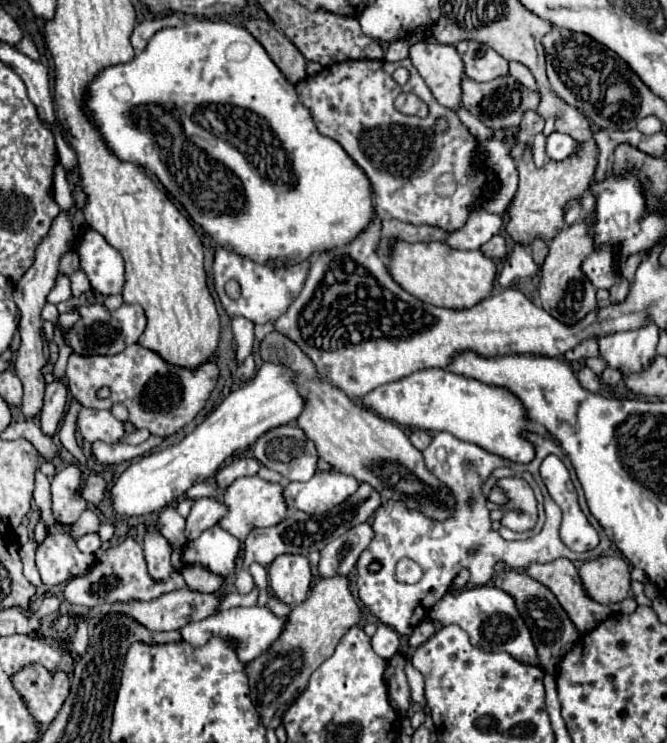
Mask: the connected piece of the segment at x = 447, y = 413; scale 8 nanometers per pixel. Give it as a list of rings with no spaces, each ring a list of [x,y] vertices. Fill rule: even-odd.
[[[422,369],[398,381],[380,385],[362,397],[362,405],[398,425],[424,431],[448,431],[462,441],[480,445],[494,455],[514,463],[530,463],[534,447],[520,437],[526,429],[522,403],[502,387],[490,387],[476,379],[456,375],[444,369]]]

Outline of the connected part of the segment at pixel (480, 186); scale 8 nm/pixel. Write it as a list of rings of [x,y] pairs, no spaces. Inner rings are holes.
[[[410,59],[398,61],[398,63],[388,63],[388,61],[342,61],[334,63],[330,67],[324,67],[320,73],[302,79],[296,85],[300,103],[310,109],[312,119],[318,127],[318,131],[342,145],[342,149],[354,159],[354,163],[366,173],[366,177],[372,183],[374,189],[374,203],[376,203],[376,213],[380,219],[400,219],[408,221],[414,225],[436,225],[446,231],[456,231],[466,223],[468,213],[476,207],[478,197],[486,193],[486,189],[494,187],[494,175],[474,169],[474,149],[476,149],[476,139],[468,133],[468,129],[458,121],[458,115],[440,105],[434,95],[430,93],[428,85],[424,79],[418,75],[418,71],[410,65]],[[398,67],[406,67],[410,71],[410,79],[406,85],[398,85],[392,79],[392,73]],[[400,93],[414,93],[418,95],[426,105],[428,105],[428,117],[416,117],[416,115],[404,115],[394,107],[394,99]],[[438,117],[448,119],[448,131],[446,135],[436,135],[434,133],[434,121]],[[444,173],[454,175],[456,179],[456,191],[450,197],[442,197],[436,193],[436,179]]]

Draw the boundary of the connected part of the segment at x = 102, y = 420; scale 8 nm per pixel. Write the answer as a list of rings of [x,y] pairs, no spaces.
[[[84,407],[78,415],[78,429],[82,437],[90,443],[118,443],[136,431],[136,427],[130,421],[118,421],[110,411],[96,411]]]

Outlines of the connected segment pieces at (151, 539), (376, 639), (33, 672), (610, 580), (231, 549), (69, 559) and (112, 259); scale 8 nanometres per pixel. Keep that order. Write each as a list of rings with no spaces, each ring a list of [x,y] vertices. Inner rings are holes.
[[[150,527],[144,537],[144,555],[148,563],[148,573],[154,581],[166,581],[176,571],[170,563],[170,543],[154,527]]]
[[[380,623],[378,629],[376,629],[376,633],[374,633],[374,637],[372,637],[372,647],[374,647],[374,651],[376,651],[380,657],[390,659],[390,657],[398,651],[398,645],[400,645],[398,633],[396,633],[392,627]]]
[[[28,665],[26,669],[18,671],[14,675],[14,687],[18,693],[22,693],[22,697],[26,697],[30,713],[34,713],[34,719],[42,727],[48,727],[56,719],[70,693],[68,675],[52,675],[42,669],[42,665]]]
[[[598,557],[584,561],[578,569],[588,597],[602,605],[612,605],[630,595],[630,567],[622,557]]]
[[[218,525],[206,529],[198,539],[188,541],[182,549],[184,565],[200,565],[210,573],[228,579],[234,575],[236,557],[240,553],[240,541]]]
[[[54,523],[36,551],[36,565],[46,587],[56,587],[72,577],[84,575],[94,565],[94,555],[82,553],[70,535],[68,523]]]
[[[86,227],[76,239],[74,251],[80,257],[80,269],[88,275],[90,287],[100,295],[120,295],[126,283],[122,255],[106,239]]]

